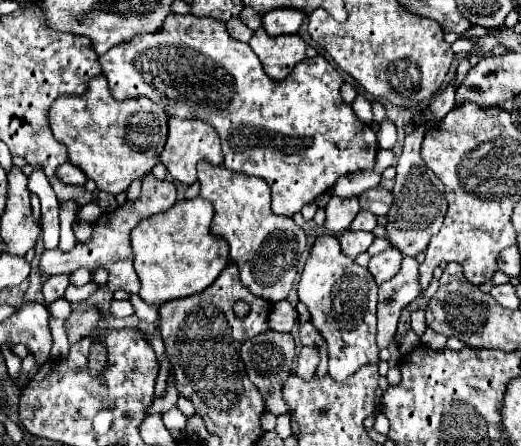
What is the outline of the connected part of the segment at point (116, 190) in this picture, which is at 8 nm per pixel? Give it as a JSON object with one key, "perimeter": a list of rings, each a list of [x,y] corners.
{"perimeter":[[[98,76],[82,96],[62,96],[52,104],[50,128],[56,140],[66,144],[70,162],[78,166],[86,178],[94,180],[98,190],[116,196],[126,192],[134,180],[146,176],[160,162],[158,156],[168,134],[168,114],[148,98],[132,98],[128,102],[114,100],[104,76]]]}

